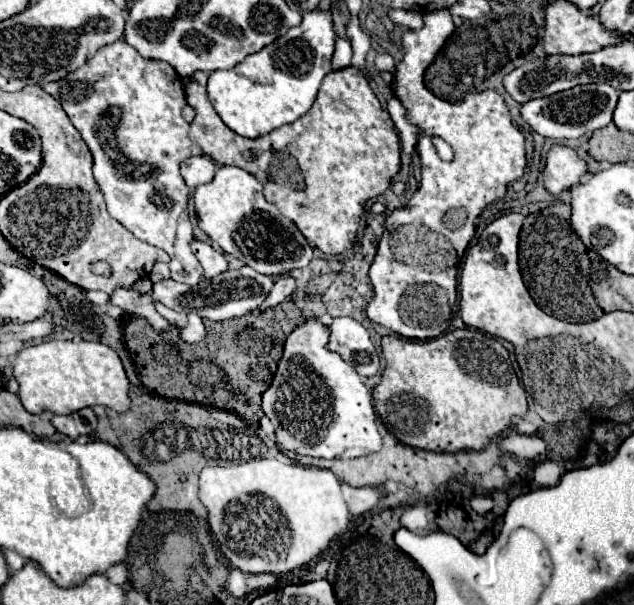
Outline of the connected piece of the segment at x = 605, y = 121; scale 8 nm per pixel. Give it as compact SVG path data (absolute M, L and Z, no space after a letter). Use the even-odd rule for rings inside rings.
M582 84L574 86L570 90L530 100L522 104L522 118L530 124L530 128L546 138L578 138L586 132L594 132L598 128L604 128L612 122L612 112L618 102L618 90L608 84Z

